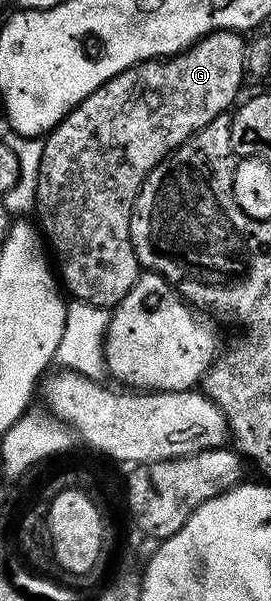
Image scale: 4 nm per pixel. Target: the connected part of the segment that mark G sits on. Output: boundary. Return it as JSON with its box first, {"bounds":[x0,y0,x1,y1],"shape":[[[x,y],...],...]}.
{"bounds":[33,30,248,308],"shape":[[[215,30],[212,34],[206,34],[200,42],[193,43],[188,50],[174,54],[172,58],[153,58],[149,62],[138,62],[136,66],[130,66],[125,72],[113,76],[105,84],[101,84],[101,88],[97,88],[92,94],[85,96],[85,100],[81,100],[81,104],[77,104],[77,108],[68,112],[64,116],[63,122],[57,124],[55,129],[42,139],[43,151],[41,152],[37,192],[33,206],[36,211],[39,209],[37,226],[46,245],[50,247],[53,254],[53,249],[55,249],[54,257],[57,259],[58,277],[61,279],[66,293],[72,299],[88,302],[94,306],[114,308],[119,305],[120,300],[129,292],[129,288],[133,288],[133,284],[139,279],[141,267],[135,250],[131,247],[131,209],[143,186],[143,179],[153,168],[157,168],[157,164],[161,164],[161,160],[165,160],[178,146],[185,144],[185,140],[189,140],[197,132],[201,132],[201,128],[205,128],[205,124],[209,124],[209,120],[217,120],[217,116],[228,113],[236,105],[237,99],[240,97],[239,89],[242,88],[243,82],[245,83],[247,72],[245,60],[247,59],[248,43],[245,38],[243,42],[243,38],[242,33],[233,30]]]}

